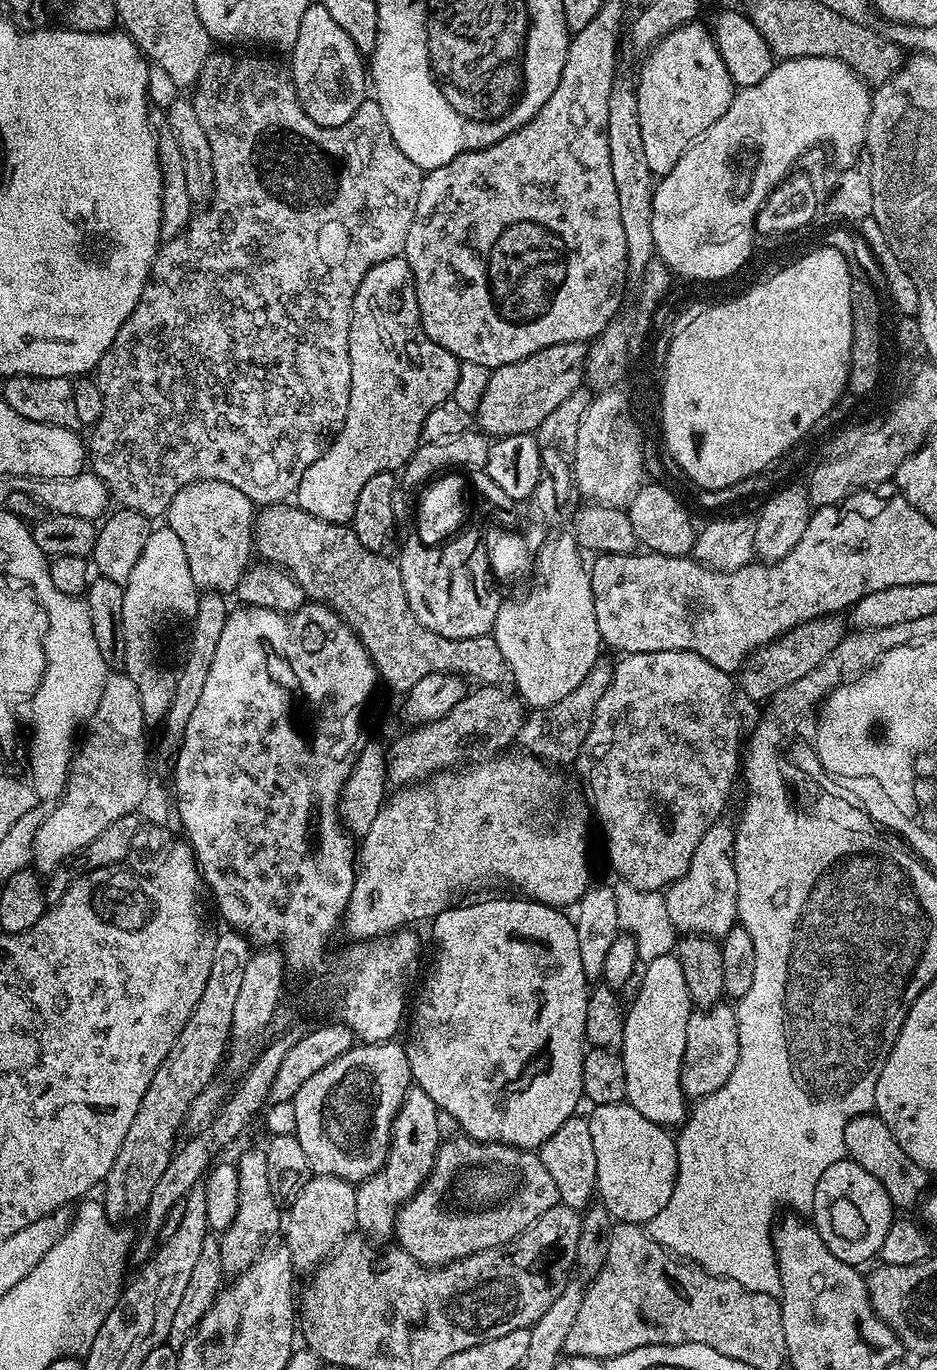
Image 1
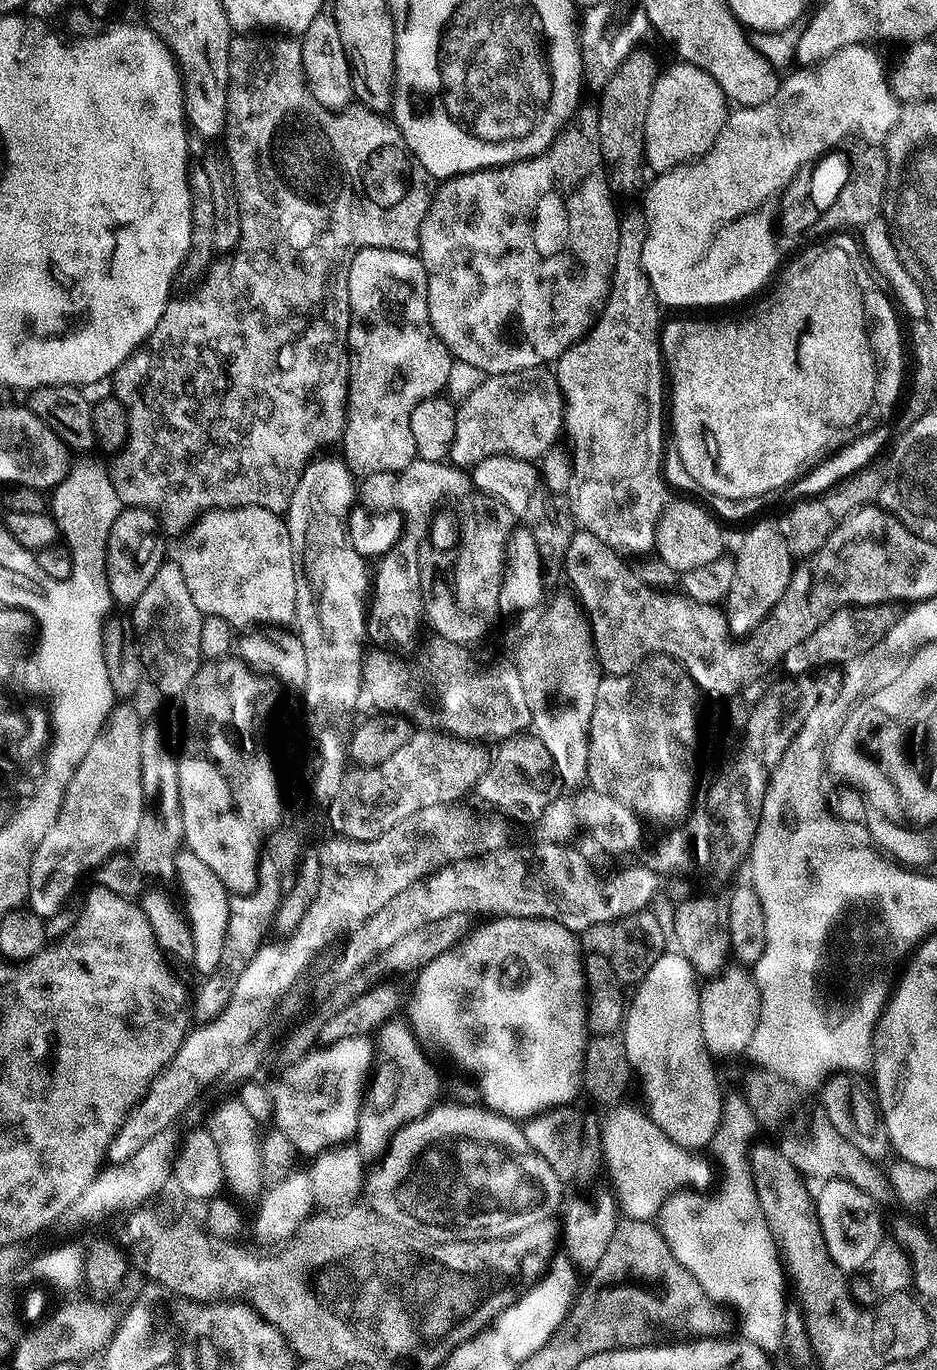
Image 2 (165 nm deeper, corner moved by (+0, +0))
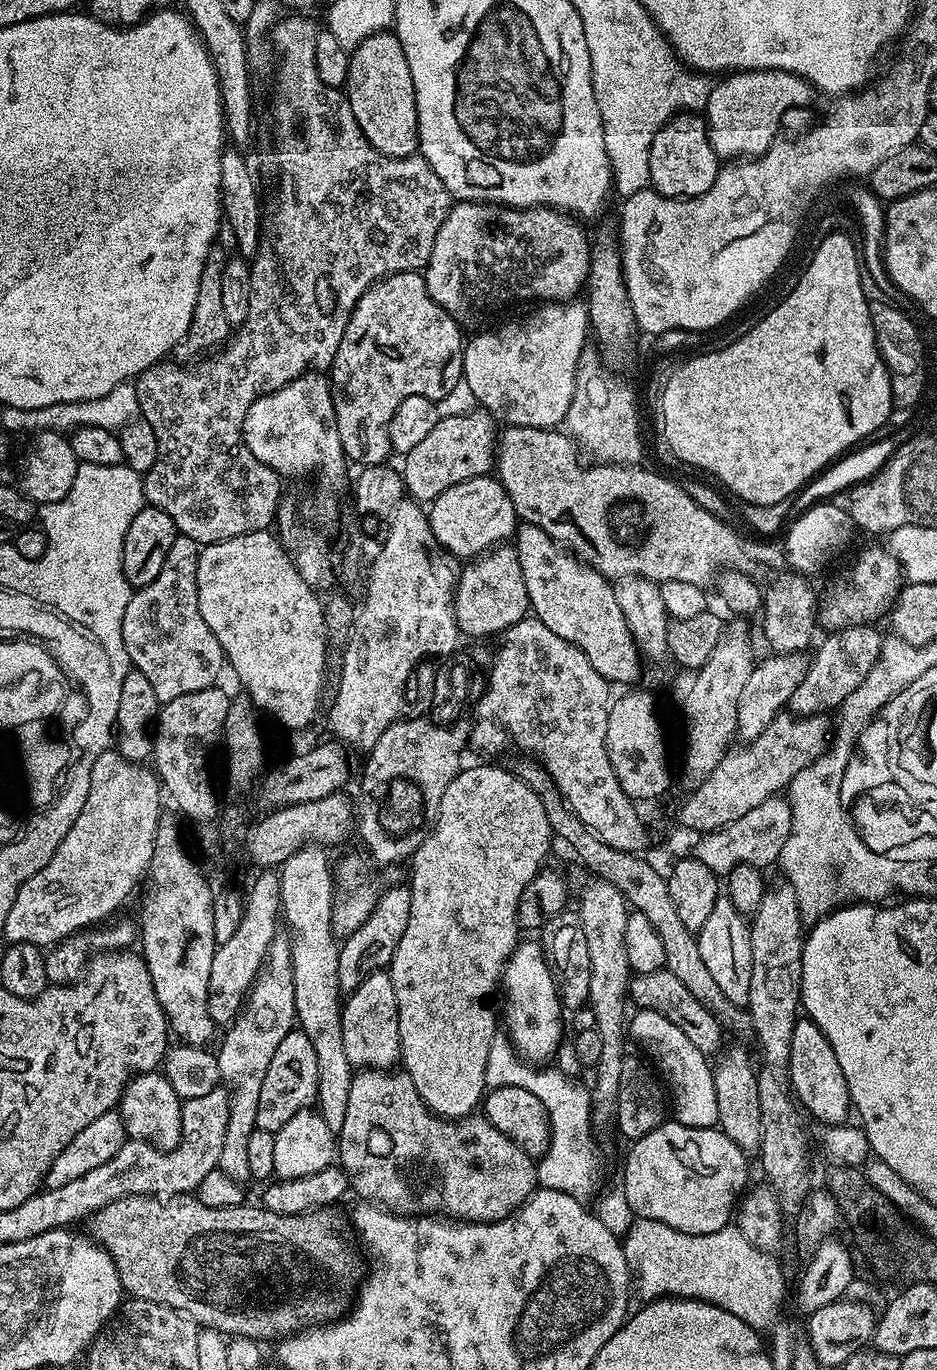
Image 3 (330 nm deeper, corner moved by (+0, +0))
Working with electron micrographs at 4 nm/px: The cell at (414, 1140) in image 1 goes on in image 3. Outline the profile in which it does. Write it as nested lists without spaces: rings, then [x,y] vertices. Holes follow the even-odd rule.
[[[387,971],[367,973],[359,986],[347,993],[340,1017],[342,1046],[346,1046],[346,1058],[357,1069],[388,1070],[400,1060],[398,998],[394,998],[394,982]]]

